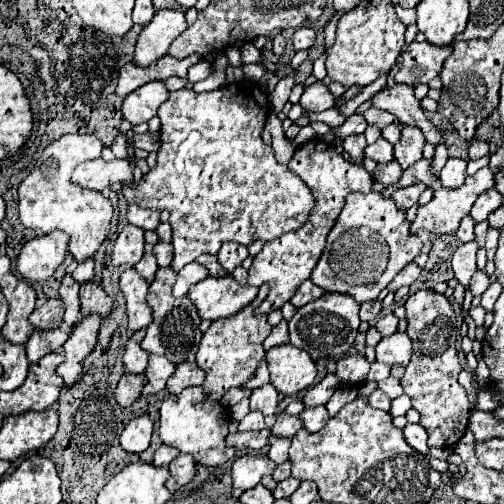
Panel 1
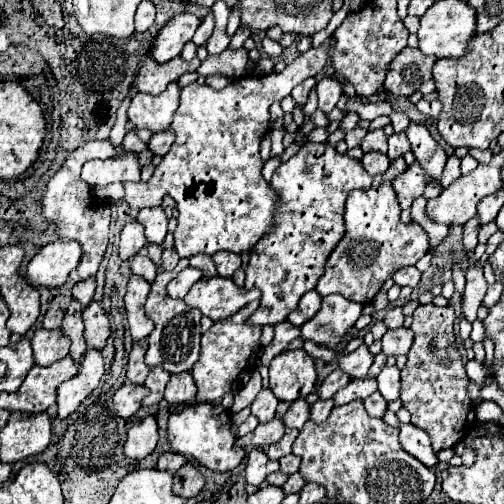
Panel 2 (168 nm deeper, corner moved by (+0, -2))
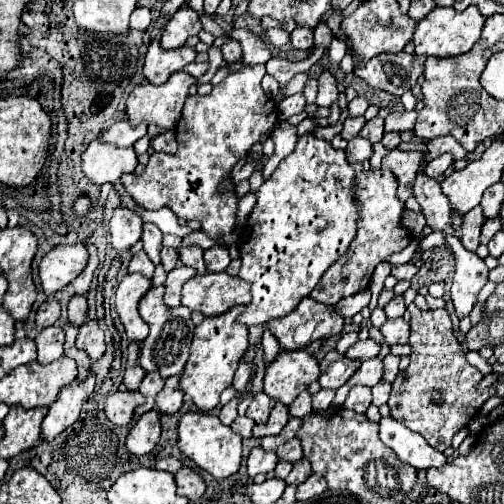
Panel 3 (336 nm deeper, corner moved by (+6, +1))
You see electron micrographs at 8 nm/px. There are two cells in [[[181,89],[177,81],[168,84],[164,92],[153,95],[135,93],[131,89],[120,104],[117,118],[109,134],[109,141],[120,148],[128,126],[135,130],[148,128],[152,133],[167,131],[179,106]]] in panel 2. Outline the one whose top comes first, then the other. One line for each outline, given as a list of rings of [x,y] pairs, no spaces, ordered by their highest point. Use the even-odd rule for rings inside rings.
[[[177,81],[158,95],[135,93],[127,111],[130,126],[135,130],[148,128],[152,133],[167,131],[179,106],[180,94]]]
[[[134,89],[130,90],[129,94],[126,95],[126,98],[124,98],[124,100],[122,101],[122,104],[120,104],[117,111],[115,124],[114,126],[112,126],[112,130],[109,134],[109,141],[115,148],[120,148],[120,146],[123,144],[123,138],[126,135],[129,126],[127,111],[132,95],[135,95]]]

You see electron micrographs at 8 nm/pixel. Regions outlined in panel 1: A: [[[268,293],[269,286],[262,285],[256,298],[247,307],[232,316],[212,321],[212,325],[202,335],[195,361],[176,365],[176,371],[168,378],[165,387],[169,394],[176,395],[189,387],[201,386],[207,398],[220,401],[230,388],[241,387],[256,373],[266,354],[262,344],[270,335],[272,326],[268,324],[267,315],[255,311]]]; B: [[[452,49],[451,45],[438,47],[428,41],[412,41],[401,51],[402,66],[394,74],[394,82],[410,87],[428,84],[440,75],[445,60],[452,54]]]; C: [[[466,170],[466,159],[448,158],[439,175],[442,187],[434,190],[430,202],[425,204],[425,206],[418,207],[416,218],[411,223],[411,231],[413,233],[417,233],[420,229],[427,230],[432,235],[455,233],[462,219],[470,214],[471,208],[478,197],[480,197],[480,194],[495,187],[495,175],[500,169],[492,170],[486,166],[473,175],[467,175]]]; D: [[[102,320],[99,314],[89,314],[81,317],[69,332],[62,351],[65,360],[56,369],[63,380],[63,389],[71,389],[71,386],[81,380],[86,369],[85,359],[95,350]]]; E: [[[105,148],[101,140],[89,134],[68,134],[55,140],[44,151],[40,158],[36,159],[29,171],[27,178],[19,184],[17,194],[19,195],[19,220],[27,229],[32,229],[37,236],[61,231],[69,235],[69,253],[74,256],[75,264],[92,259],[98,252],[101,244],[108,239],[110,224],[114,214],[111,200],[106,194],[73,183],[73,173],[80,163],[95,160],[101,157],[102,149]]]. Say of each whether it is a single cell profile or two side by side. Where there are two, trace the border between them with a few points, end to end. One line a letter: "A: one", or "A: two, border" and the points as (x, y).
A: two, border (195, 360), (195, 363), (205, 373), (201, 385)
B: one
C: two, border (467, 175), (464, 181), (457, 187), (442, 187)
D: one
E: one

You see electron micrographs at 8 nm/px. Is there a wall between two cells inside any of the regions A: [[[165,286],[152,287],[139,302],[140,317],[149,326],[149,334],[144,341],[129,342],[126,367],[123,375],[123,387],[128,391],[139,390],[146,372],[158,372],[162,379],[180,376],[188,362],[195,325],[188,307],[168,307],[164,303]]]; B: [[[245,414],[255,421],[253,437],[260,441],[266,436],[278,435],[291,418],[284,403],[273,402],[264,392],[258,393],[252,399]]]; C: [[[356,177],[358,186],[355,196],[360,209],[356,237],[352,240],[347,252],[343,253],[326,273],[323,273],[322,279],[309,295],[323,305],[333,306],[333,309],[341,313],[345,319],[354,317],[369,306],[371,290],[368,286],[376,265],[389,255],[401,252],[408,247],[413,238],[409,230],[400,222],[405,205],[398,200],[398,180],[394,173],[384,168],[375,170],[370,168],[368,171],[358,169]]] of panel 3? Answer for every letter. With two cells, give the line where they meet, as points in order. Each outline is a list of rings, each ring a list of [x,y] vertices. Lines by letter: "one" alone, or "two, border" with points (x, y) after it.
A: two, border (140, 343), (139, 364), (146, 371)
B: two, border (273, 402), (267, 421), (255, 424)
C: two, border (367, 288), (340, 299), (333, 306)

